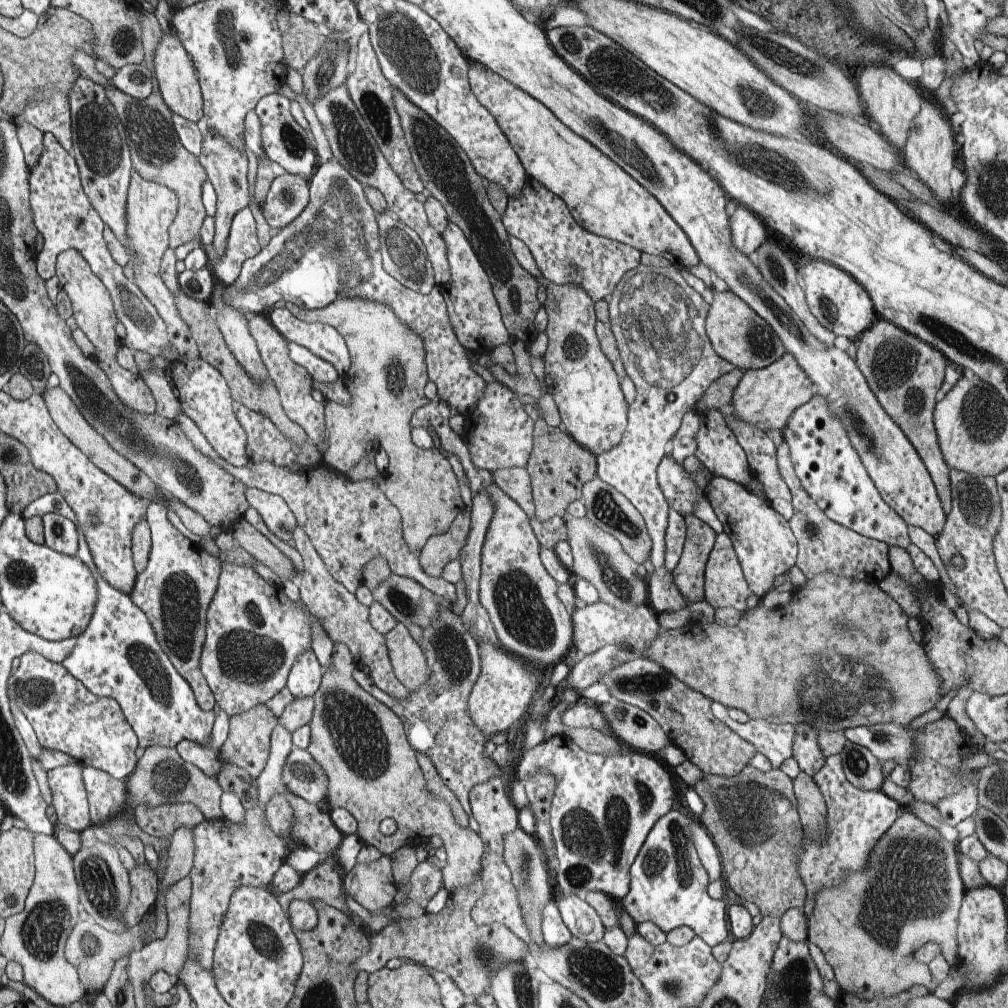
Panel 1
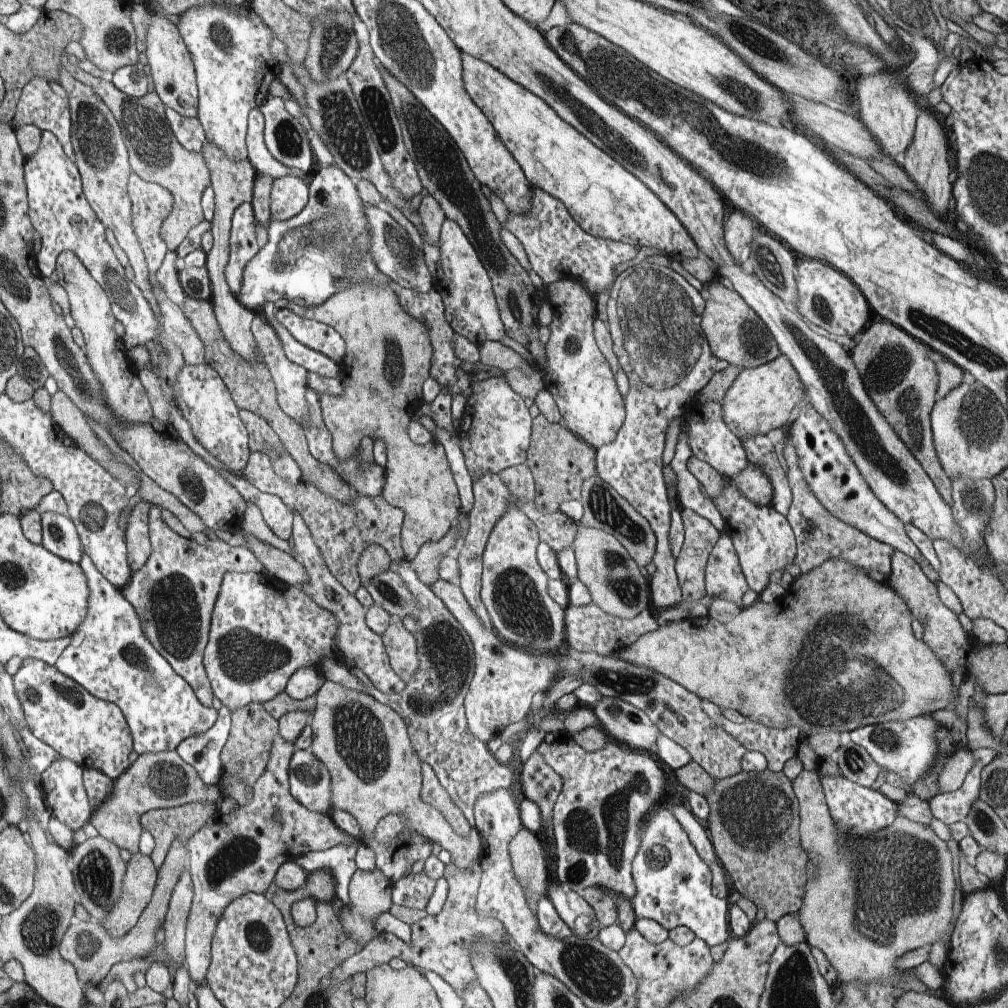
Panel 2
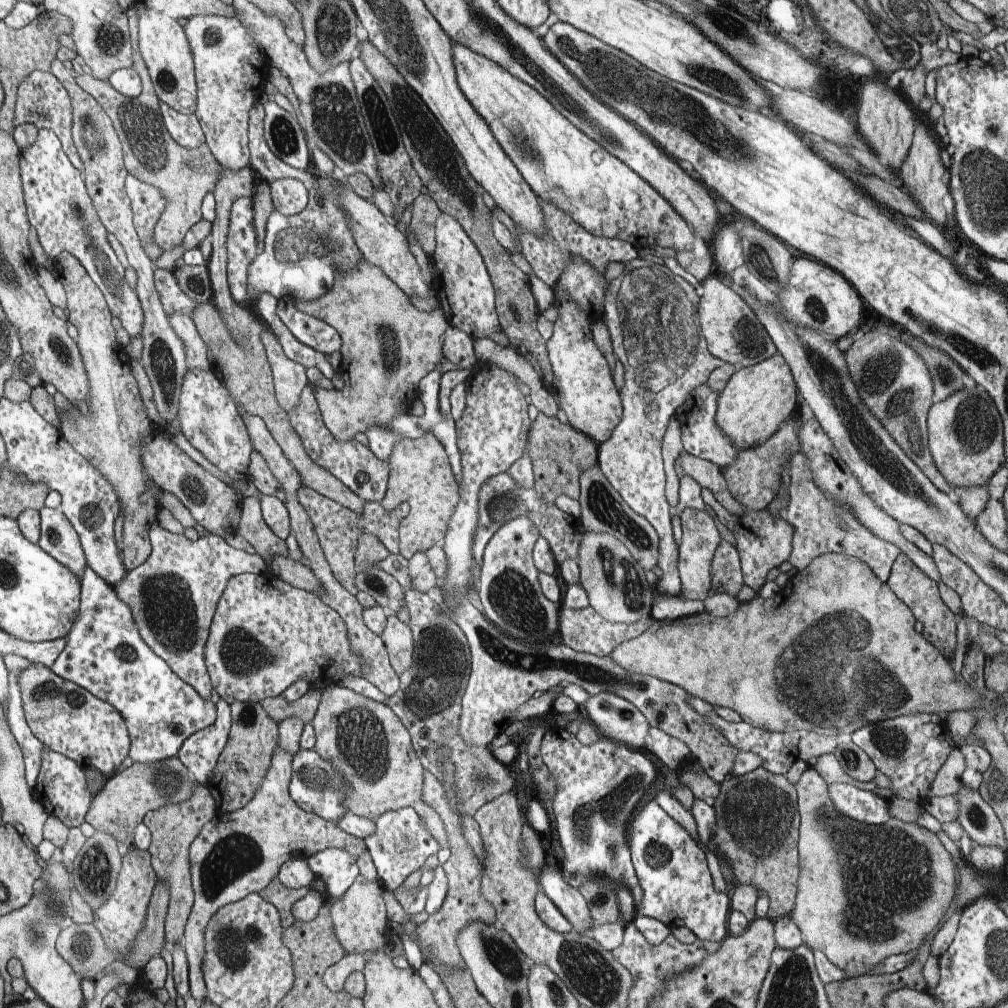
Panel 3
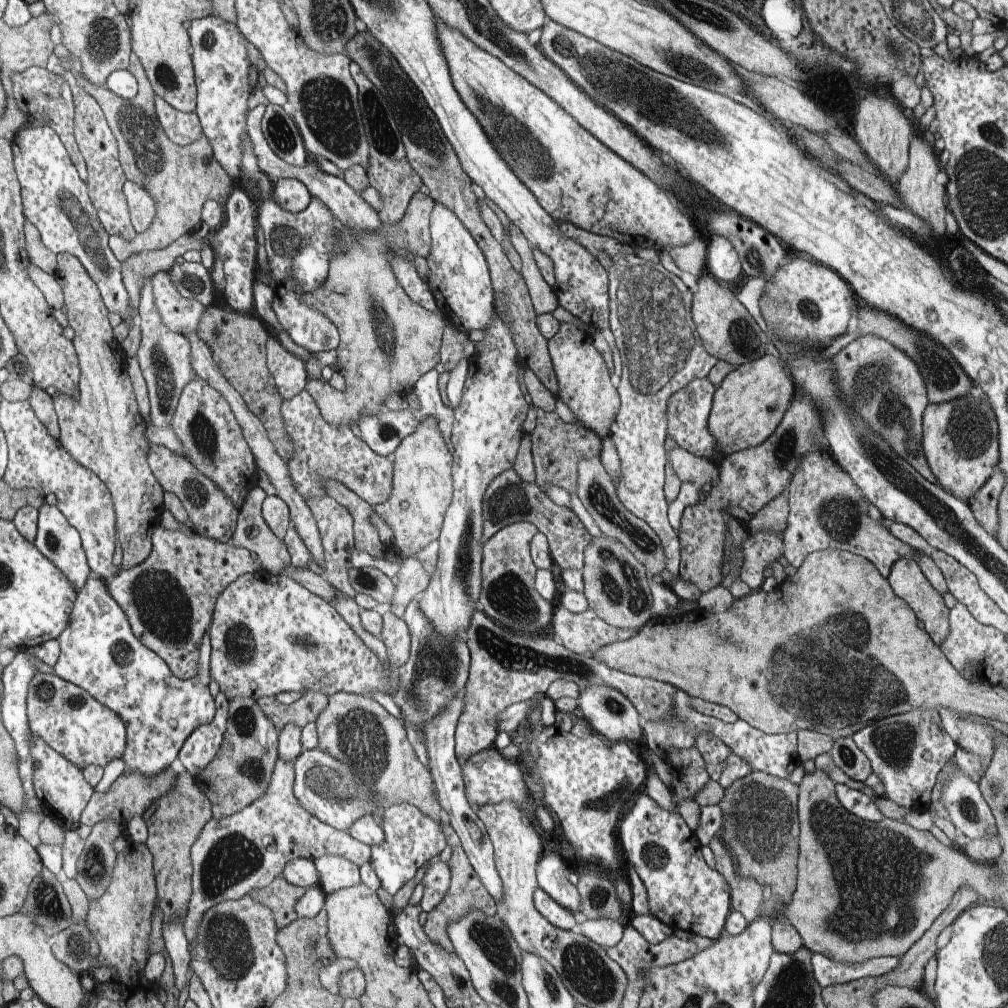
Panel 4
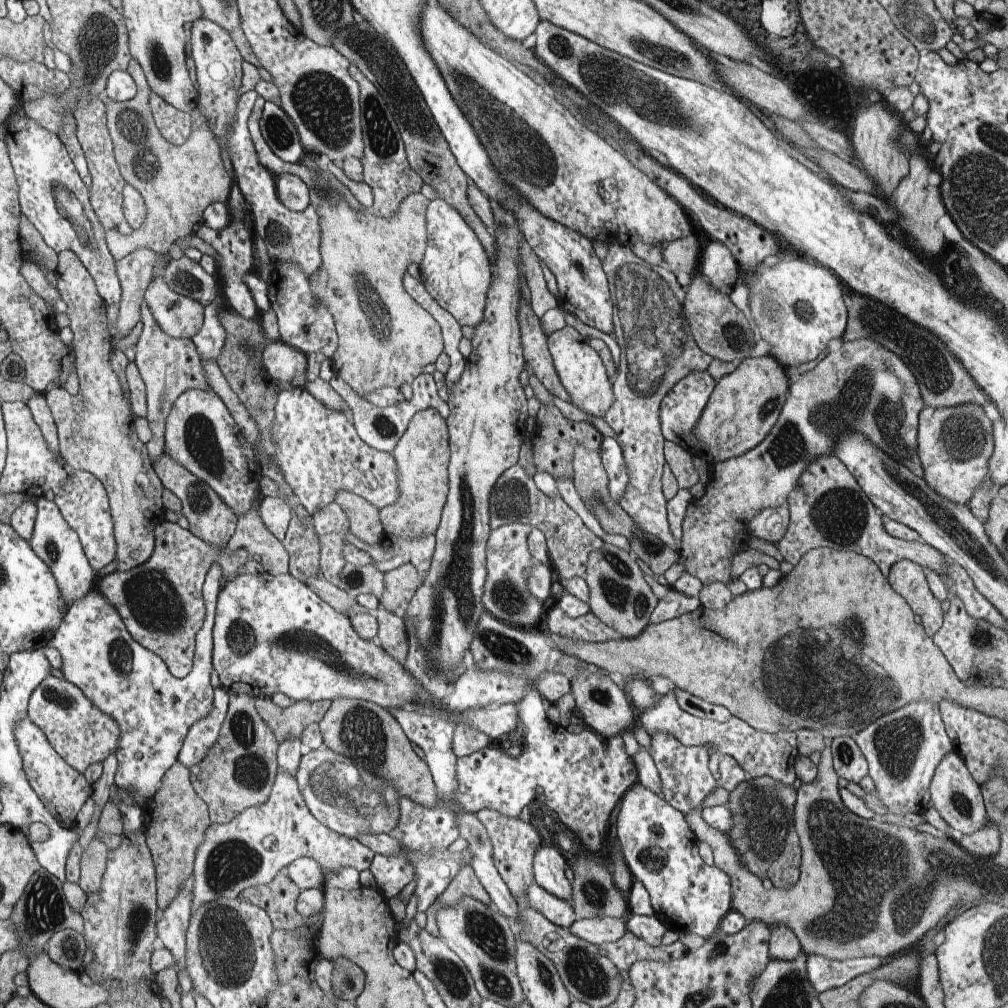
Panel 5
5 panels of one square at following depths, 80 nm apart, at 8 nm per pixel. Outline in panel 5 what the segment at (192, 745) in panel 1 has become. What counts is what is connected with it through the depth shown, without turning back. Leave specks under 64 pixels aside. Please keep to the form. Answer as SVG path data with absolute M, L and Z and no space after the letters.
M221 687L217 688L212 712L206 714L206 718L196 722L189 730L178 757L178 761L182 762L186 768L202 762L202 758L216 744L229 707L229 698L228 691Z

